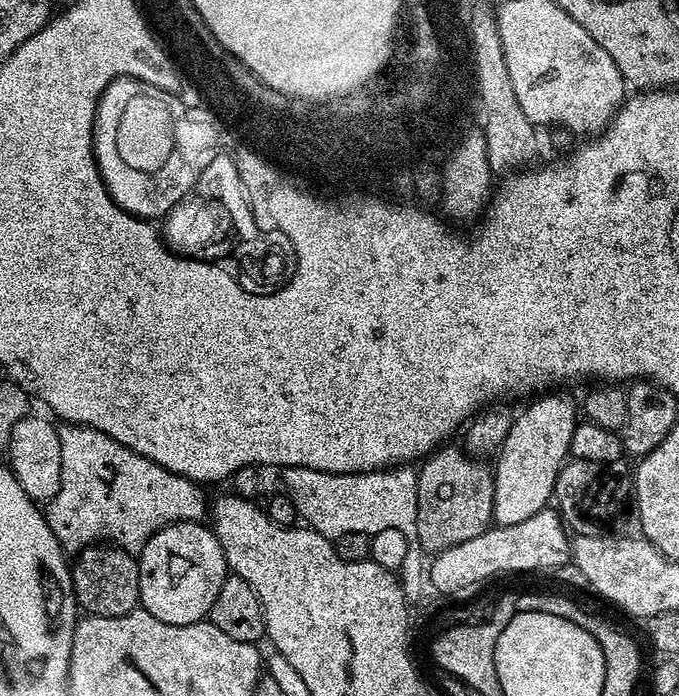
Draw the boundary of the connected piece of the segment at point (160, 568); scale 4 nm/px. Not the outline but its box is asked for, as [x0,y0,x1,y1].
[138,520,230,624]

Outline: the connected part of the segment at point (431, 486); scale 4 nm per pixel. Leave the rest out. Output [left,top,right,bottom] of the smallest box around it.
[417,447,493,554]

